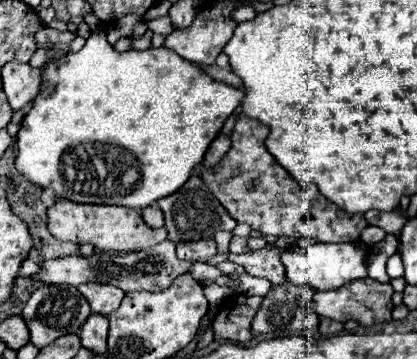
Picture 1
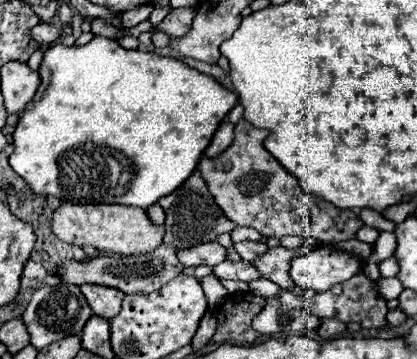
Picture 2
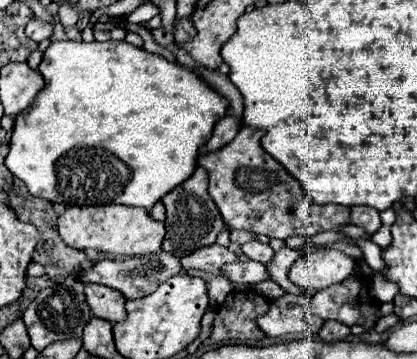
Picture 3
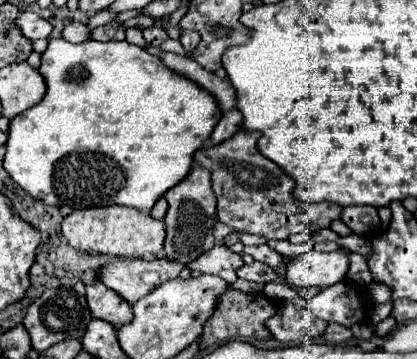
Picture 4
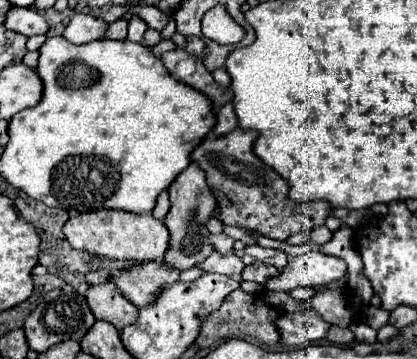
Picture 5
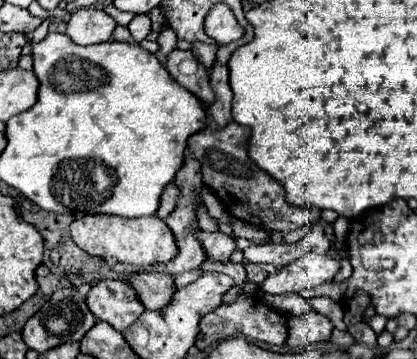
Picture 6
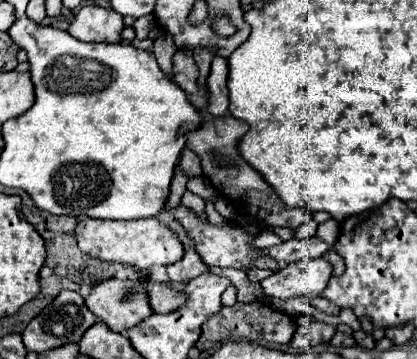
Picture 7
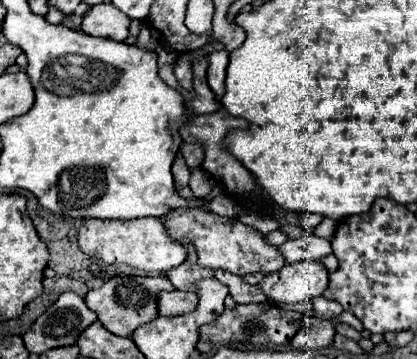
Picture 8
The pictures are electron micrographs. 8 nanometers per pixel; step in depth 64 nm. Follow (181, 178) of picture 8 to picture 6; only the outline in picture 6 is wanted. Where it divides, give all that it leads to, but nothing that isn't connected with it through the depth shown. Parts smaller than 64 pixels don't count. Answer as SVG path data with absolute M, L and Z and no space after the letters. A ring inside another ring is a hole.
M170 182L168 188L164 190L164 196L162 196L158 212L172 212L176 208L176 202L178 202L178 186L174 182Z

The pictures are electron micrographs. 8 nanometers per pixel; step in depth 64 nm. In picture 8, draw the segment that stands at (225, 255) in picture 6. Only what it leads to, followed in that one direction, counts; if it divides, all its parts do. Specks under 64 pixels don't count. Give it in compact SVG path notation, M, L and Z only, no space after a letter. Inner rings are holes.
M178 208L168 212L164 228L172 240L180 244L192 244L196 248L198 264L202 268L212 270L220 268L232 274L248 274L248 272L272 274L286 264L286 260L278 252L278 246L266 242L266 234L254 230L252 226L242 224L236 218L224 218L202 208Z

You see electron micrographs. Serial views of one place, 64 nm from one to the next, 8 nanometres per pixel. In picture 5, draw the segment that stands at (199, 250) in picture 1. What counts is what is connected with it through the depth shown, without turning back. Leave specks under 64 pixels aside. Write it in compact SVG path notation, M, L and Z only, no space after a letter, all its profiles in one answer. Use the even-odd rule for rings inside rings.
M212 252L208 256L208 260L204 260L202 264L198 264L198 268L202 268L204 272L218 272L218 274L226 274L236 282L242 282L242 270L244 264L238 256L228 254L228 256L220 256L216 252Z

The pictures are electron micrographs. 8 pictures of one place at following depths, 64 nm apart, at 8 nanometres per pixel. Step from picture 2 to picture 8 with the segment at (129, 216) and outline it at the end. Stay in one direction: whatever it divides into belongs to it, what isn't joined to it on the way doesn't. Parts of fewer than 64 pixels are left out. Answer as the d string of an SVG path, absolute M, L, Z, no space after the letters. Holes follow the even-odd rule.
M88 218L78 232L78 244L82 252L106 264L128 264L144 272L170 272L172 268L176 268L186 260L186 248L180 242L168 238L160 218L136 218L136 220Z

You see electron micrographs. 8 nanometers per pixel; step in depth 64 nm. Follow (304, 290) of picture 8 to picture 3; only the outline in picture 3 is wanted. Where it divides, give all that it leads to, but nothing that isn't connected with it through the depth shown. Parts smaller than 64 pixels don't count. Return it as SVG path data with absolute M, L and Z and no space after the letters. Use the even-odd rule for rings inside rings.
M328 248L298 258L292 264L288 278L298 286L310 290L322 290L348 278L352 270L354 270L354 260L350 256Z

